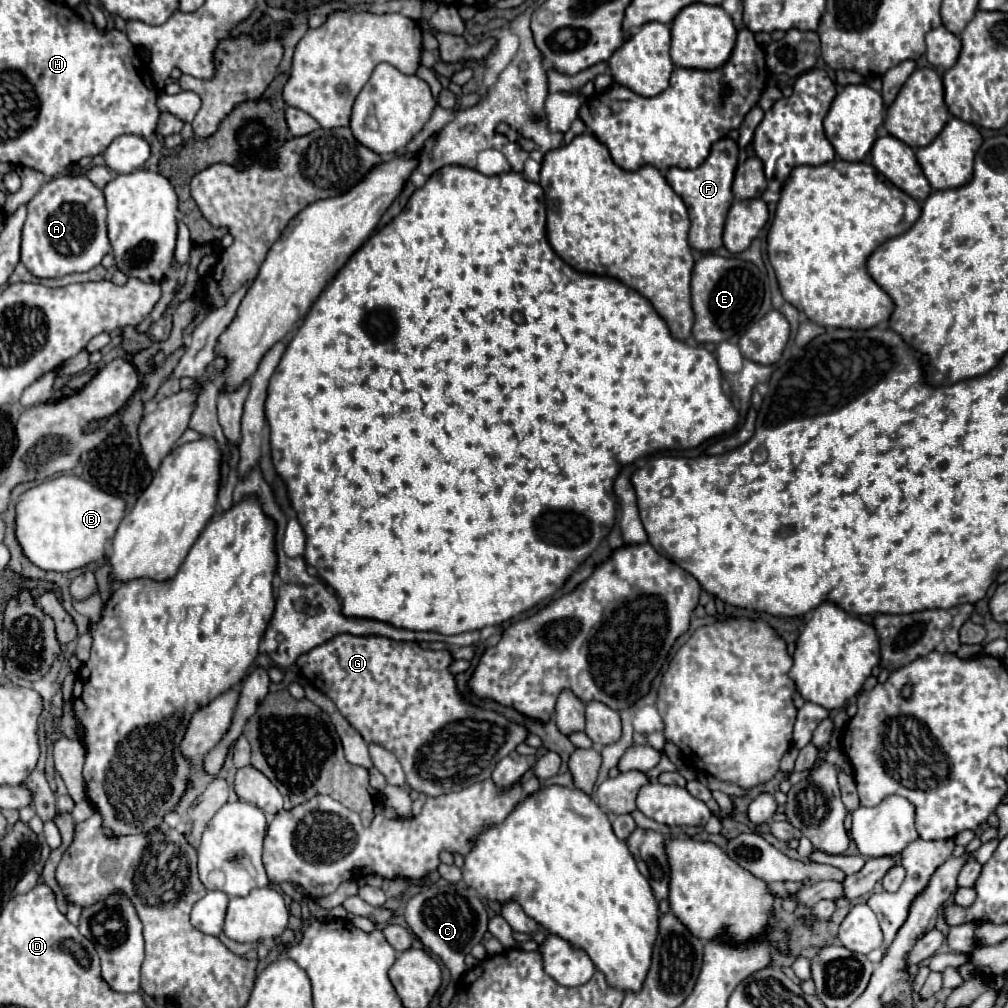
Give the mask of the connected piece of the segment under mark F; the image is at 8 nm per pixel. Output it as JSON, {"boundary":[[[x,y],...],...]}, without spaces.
{"boundary":[[[724,137],[710,148],[708,158],[696,170],[670,168],[666,172],[668,184],[684,200],[688,208],[690,222],[692,222],[688,230],[688,242],[694,250],[714,252],[722,246],[722,230],[724,230],[722,218],[726,220],[726,214],[734,202],[730,188],[736,170],[736,158],[738,158],[738,144],[732,138]]]}

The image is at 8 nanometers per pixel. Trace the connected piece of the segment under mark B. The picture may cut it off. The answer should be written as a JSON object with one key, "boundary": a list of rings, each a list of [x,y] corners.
{"boundary":[[[78,476],[50,478],[20,494],[16,504],[16,540],[34,566],[70,572],[104,556],[106,542],[114,536],[124,508],[122,498],[106,494]]]}

